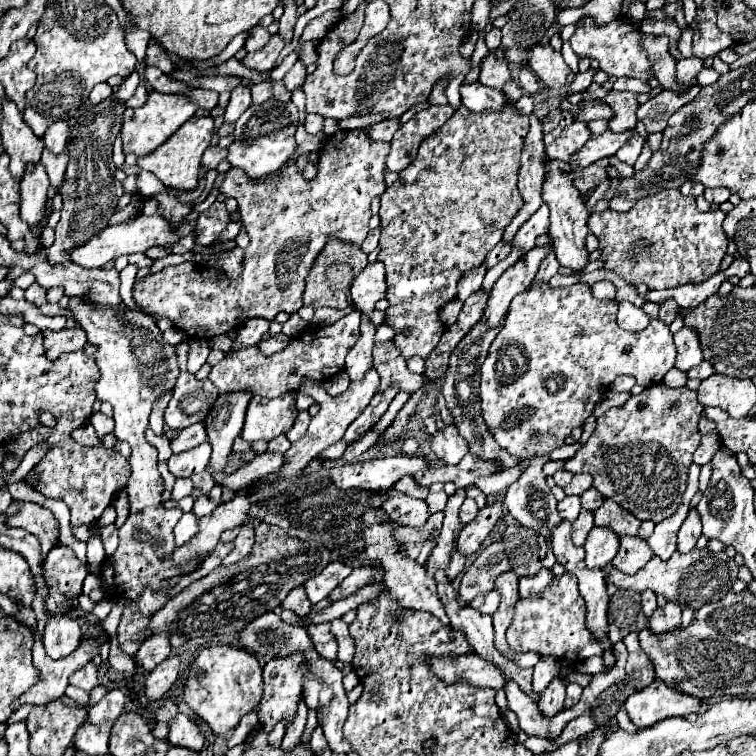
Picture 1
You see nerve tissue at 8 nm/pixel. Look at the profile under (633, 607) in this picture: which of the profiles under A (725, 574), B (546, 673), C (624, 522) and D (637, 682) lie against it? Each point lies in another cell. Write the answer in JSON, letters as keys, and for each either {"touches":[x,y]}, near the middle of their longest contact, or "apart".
{"A":{"touches":[629,589]},"B":"apart","C":"apart","D":{"touches":[629,632]}}

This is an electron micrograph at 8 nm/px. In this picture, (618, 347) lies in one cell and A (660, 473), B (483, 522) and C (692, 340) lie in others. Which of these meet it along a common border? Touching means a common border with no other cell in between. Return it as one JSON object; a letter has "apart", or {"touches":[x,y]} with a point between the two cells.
{"A":{"touches":[653,384]},"B":{"touches":[503,506]},"C":{"touches":[675,348]}}

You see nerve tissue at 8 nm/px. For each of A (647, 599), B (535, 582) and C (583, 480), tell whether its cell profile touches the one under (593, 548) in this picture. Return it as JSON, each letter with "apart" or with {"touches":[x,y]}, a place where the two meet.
{"A":"apart","B":"apart","C":"apart"}

